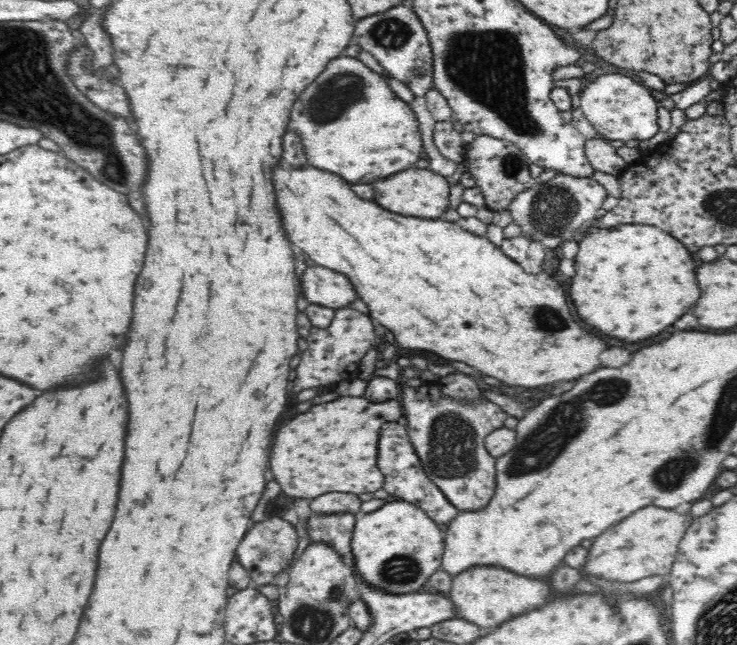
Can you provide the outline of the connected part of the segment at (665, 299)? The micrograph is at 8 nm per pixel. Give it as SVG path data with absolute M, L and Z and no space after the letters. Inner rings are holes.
M620 224L612 228L612 230L598 230L596 234L586 236L580 242L580 252L576 256L576 276L572 280L574 282L570 284L570 296L572 296L572 304L576 306L578 316L588 326L596 328L598 332L602 332L602 334L606 334L610 338L624 340L624 342L640 342L640 340L646 340L646 338L652 338L652 336L660 334L666 326L672 326L678 318L682 318L696 304L696 300L700 298L700 290L698 290L698 284L696 284L696 262L692 260L692 254L686 250L684 244L680 244L670 234L651 224Z

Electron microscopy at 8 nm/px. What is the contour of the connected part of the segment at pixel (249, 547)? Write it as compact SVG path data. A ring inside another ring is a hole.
M274 516L270 520L254 524L246 532L244 540L240 542L236 550L236 556L238 556L238 562L248 571L253 585L270 584L276 574L289 569L298 546L298 530L296 529L296 526L292 526L290 522Z

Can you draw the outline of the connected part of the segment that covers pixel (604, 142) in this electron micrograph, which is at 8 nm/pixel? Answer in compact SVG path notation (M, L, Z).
M592 138L586 141L585 156L594 170L618 177L618 174L629 166L622 157L618 156L617 149L606 138Z

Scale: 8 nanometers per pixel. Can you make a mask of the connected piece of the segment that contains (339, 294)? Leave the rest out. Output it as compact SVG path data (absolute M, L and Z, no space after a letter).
M306 268L300 286L308 302L326 308L341 309L356 300L356 292L350 288L350 282L342 274L336 274L328 268Z

